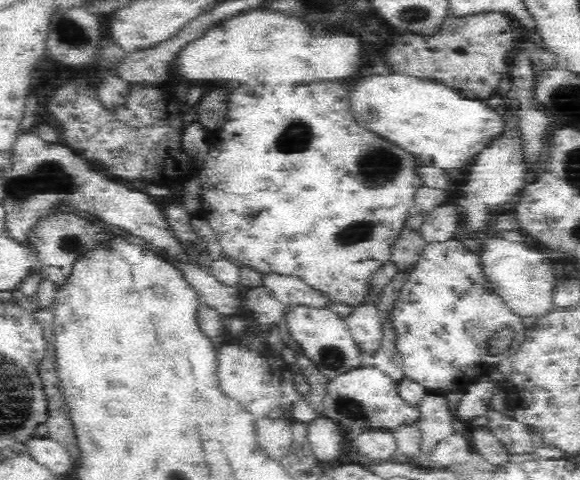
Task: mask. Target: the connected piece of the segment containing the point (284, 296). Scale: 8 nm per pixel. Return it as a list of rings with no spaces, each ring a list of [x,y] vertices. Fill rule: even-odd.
[[[265,273],[263,286],[267,287],[286,308],[306,306],[321,310],[335,306],[335,300],[329,295],[309,286],[302,278],[292,274]]]

